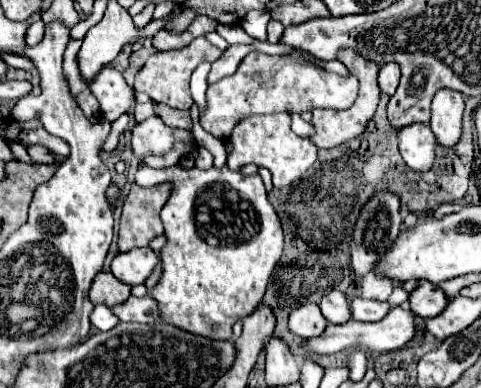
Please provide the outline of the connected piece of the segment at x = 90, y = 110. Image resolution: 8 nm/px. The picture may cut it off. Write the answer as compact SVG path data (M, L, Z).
M71 40L65 48L65 60L63 60L63 70L67 74L67 80L69 80L69 88L71 92L75 94L77 98L77 104L79 108L83 110L83 114L95 122L101 118L101 110L99 110L99 102L95 100L95 96L91 94L91 90L87 88L85 82L81 82L81 74L79 74L79 68L77 68L77 52L79 52L79 46L81 46L81 40Z

